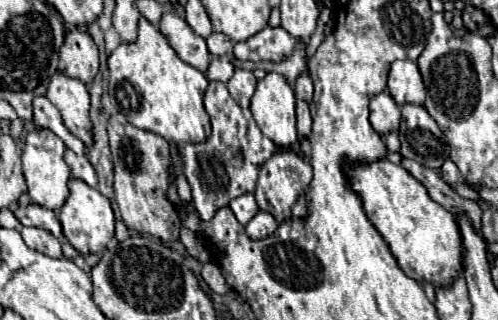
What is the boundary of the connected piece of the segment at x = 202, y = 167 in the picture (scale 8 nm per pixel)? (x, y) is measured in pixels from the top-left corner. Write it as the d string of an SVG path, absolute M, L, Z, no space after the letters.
M209 81L203 103L211 117L211 135L203 143L181 145L181 159L193 193L195 215L201 221L209 221L235 197L255 191L259 169L277 151L277 145L261 133L250 109L239 107L231 99L225 83Z

